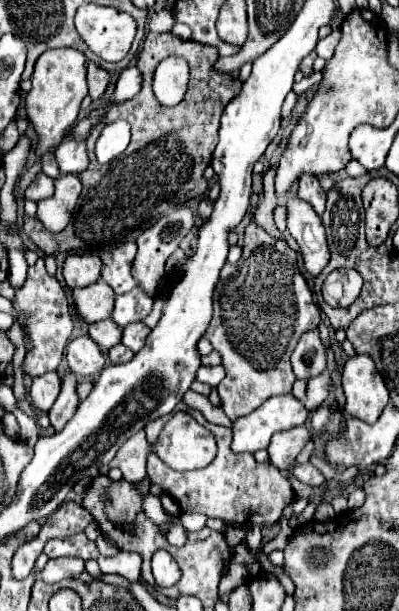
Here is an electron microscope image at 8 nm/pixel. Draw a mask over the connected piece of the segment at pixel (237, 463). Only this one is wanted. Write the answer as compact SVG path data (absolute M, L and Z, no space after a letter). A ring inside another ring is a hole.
M188 408L192 416L206 426L218 442L218 454L204 472L176 472L168 468L156 454L148 456L148 478L170 494L182 512L200 512L208 518L218 518L232 526L272 526L280 520L282 510L294 500L294 490L286 476L270 466L258 464L252 454L234 454L230 450L230 428L208 422L200 410Z

